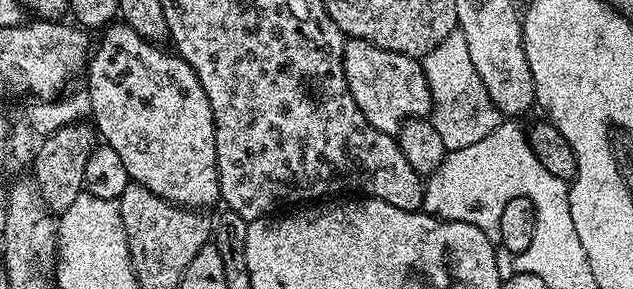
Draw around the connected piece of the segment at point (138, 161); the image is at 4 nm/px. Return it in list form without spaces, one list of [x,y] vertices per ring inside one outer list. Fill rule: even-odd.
[[[115,21],[101,35],[102,40],[99,43],[97,40],[84,75],[84,90],[90,94],[92,123],[101,142],[120,153],[120,161],[124,161],[131,181],[144,185],[144,189],[152,189],[156,197],[164,197],[177,207],[210,209],[206,207],[219,202],[222,190],[216,165],[214,118],[200,77],[196,77],[181,55],[140,37],[127,23]]]

